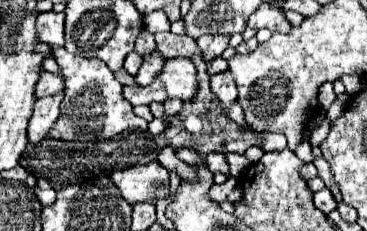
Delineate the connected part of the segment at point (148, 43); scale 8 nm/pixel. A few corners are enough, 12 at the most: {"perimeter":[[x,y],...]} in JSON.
{"perimeter":[[139,37],[135,51],[141,59],[155,49],[153,37]]}

